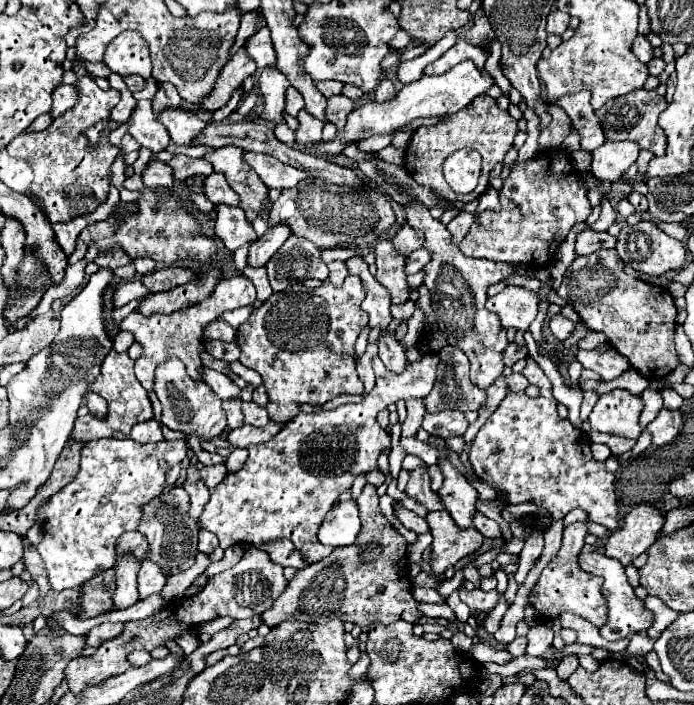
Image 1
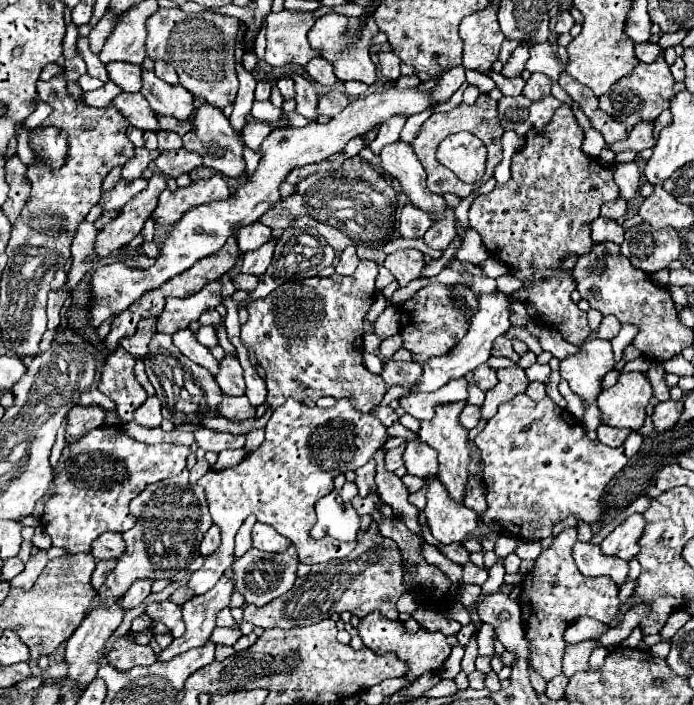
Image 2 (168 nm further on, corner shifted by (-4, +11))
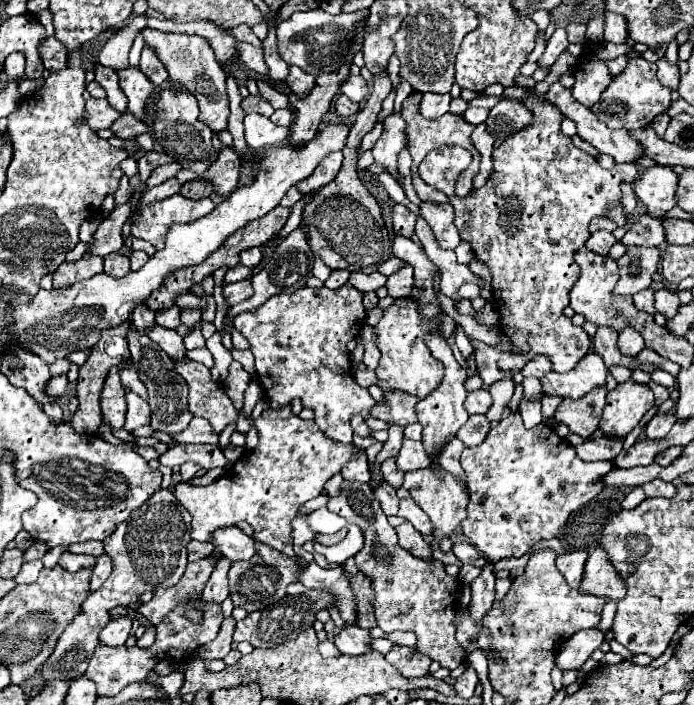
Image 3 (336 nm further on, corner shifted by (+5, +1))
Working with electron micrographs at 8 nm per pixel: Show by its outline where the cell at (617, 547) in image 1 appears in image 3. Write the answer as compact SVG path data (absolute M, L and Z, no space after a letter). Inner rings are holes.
M594 548L586 560L584 578L580 584L582 594L594 594L606 600L622 600L626 594L626 586L616 574L614 566L608 562L602 548Z

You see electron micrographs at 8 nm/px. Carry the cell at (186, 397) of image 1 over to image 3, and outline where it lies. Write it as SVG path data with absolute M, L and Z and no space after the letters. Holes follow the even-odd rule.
M130 324L130 330L128 330L128 346L130 346L130 352L132 352L132 362L134 362L134 368L140 376L140 380L144 382L146 390L148 390L148 404L152 408L152 422L150 426L154 430L164 430L166 434L178 434L180 430L184 430L188 426L188 422L192 420L192 416L188 414L188 384L172 370L174 362L160 350L160 346L156 346L148 336L144 334L138 334L136 326Z

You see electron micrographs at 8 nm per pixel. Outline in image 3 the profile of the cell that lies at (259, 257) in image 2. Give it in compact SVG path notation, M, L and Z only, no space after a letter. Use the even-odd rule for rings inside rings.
M240 280L236 284L228 284L222 288L222 296L228 302L228 308L236 306L242 300L248 300L252 296L252 284L248 280Z

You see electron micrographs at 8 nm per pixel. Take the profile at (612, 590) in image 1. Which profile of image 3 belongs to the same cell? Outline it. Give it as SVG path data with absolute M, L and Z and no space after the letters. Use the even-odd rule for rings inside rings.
M578 550L578 552L568 552L556 558L556 568L562 572L562 576L566 578L568 586L576 588L580 586L580 578L584 574L584 562L586 562L588 554Z

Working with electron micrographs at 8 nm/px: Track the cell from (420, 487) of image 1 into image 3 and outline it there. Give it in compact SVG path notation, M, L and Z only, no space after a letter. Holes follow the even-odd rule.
M404 438L400 456L396 458L396 464L402 472L410 472L410 470L418 470L418 468L428 468L432 462L430 462L422 442L414 442L414 440Z

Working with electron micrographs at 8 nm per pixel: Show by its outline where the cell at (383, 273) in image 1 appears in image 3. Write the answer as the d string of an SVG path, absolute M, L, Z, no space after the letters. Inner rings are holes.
M404 266L402 270L394 272L386 282L388 294L392 298L402 298L402 296L408 298L408 296L412 296L412 286L414 286L414 278L412 276L414 276L412 266Z

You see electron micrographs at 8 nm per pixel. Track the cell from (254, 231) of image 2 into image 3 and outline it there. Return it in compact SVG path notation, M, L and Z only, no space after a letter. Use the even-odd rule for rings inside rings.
M248 248L244 252L240 252L240 264L248 266L248 268L256 268L262 260L262 250L260 248Z

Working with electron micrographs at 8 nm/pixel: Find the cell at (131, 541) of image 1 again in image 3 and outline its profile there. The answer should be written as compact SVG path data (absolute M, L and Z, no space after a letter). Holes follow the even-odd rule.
M64 552L58 560L58 564L68 570L68 572L76 572L80 568L92 568L94 556L86 556L86 554L72 554L72 552Z

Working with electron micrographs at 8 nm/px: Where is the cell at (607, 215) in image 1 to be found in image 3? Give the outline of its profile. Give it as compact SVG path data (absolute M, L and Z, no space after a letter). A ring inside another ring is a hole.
M598 216L590 222L590 232L596 232L596 230L606 230L606 232L614 232L616 230L616 224L604 216Z

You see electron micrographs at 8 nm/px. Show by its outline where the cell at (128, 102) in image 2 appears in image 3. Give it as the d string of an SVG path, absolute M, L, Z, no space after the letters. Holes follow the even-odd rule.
M88 98L86 100L86 108L84 108L84 120L92 130L100 130L100 128L108 128L112 126L112 122L120 116L116 114L116 110L112 110L112 106L108 106L108 100L96 100L96 98Z

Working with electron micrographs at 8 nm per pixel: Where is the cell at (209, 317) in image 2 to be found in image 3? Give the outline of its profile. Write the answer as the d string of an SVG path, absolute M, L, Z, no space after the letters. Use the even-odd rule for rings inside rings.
M182 308L180 322L186 326L194 326L196 322L200 322L200 308Z

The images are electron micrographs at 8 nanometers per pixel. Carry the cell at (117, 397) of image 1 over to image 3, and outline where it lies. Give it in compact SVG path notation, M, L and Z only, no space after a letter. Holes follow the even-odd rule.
M112 368L104 382L104 388L100 394L100 408L102 408L102 418L110 428L118 430L124 426L126 402L124 402L124 386L120 382L118 368Z

